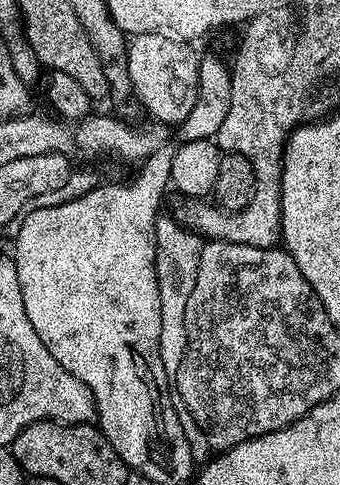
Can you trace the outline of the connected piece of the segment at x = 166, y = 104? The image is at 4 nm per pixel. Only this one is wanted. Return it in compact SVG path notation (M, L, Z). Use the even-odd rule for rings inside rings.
M140 33L129 42L126 66L136 97L151 113L155 122L167 127L177 127L188 118L196 103L200 83L199 54L194 54L189 44L164 33Z

